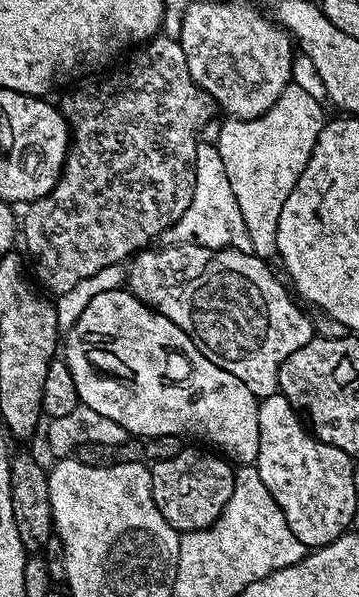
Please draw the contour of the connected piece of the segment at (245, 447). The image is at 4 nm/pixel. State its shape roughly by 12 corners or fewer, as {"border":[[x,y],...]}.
{"border":[[126,288],[61,357],[139,439],[259,454],[260,398]]}

